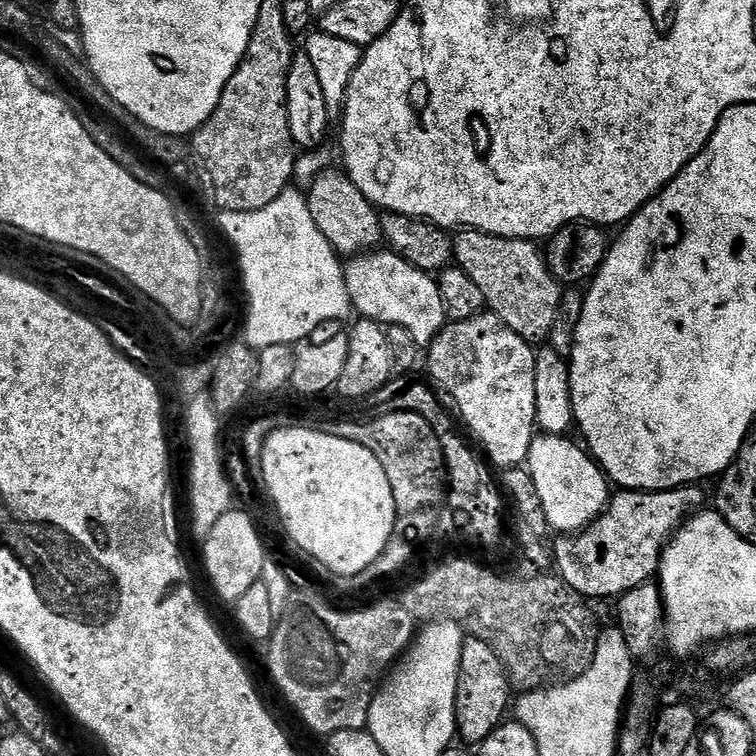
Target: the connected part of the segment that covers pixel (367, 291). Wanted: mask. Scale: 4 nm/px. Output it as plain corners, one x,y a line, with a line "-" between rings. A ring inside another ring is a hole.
369,250
347,261
344,277
353,309
363,319
377,320
385,326
406,326
414,334
414,342
421,346
432,343
446,323
446,313
439,283
429,273
415,268
391,250

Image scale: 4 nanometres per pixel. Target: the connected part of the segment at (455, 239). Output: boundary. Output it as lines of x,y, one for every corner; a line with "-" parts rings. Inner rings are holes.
460,230
452,236
452,255
455,263
482,290
487,311
492,312
514,334
529,342
547,341
550,326
558,315
558,302
562,285
548,269
543,251
531,240
515,240
504,236
492,236
489,232

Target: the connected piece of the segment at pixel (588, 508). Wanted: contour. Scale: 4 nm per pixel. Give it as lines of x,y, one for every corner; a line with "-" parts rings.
537,434
532,438
526,467
538,486
544,513
553,531
571,534
587,528
607,508
610,482
599,464
583,448
578,448
564,436

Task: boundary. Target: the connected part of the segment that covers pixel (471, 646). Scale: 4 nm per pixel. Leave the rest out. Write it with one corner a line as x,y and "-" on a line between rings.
475,638
465,639
462,646
462,662
458,678
456,695
456,731
459,739
471,746
479,746
498,725
505,723
504,711
509,711
508,692
510,685
508,674
504,671
498,654
486,642

